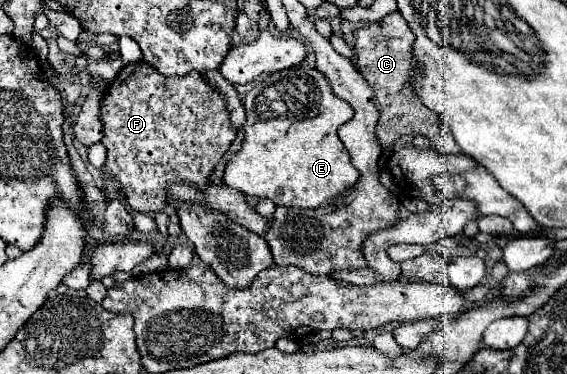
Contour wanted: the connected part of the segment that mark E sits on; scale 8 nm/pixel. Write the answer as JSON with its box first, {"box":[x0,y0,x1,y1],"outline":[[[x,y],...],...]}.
{"box":[223,63,359,207],"outline":[[[307,63],[291,69],[283,69],[263,77],[243,101],[247,123],[243,127],[243,149],[227,163],[223,181],[225,185],[259,199],[271,199],[275,205],[287,207],[325,207],[347,195],[357,183],[359,171],[351,165],[345,145],[339,141],[337,129],[353,117],[353,109],[347,101],[339,99],[329,85],[329,79]]]}

